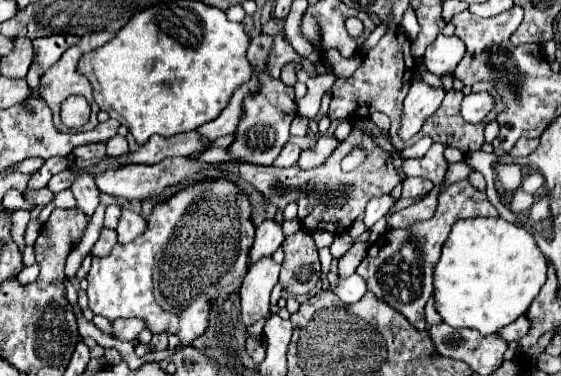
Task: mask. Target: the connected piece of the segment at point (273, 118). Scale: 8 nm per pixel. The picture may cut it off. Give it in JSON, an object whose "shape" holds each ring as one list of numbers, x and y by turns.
{"shape":[[256,35,248,47,248,61,254,67,254,75,258,79,258,89,248,93,242,101,242,117,238,129,234,133,234,141,226,149,232,159,240,159,244,163,256,165,272,165,280,155,282,147,290,139,290,123,296,117,296,101,294,87,282,83,282,79,274,79,268,73,268,55,272,48,273,39,270,35]]}

